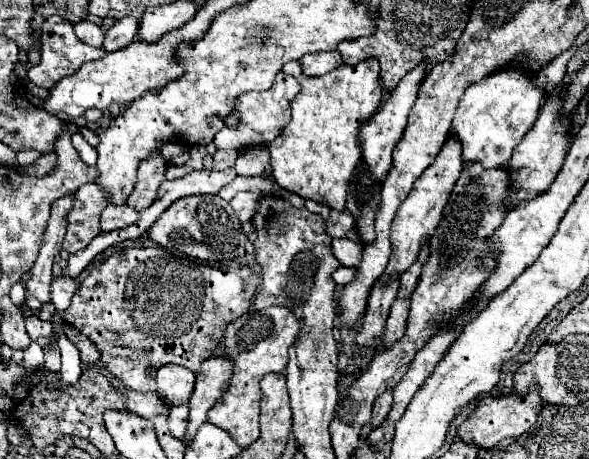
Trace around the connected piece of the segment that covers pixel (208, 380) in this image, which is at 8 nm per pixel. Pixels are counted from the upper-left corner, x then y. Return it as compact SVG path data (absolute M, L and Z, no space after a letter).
M213 355L203 361L201 371L197 373L195 389L189 399L191 413L189 413L189 427L185 435L185 443L189 443L195 435L195 431L207 421L207 411L217 403L219 397L223 397L225 389L229 387L231 371L233 371L233 359L227 355Z

